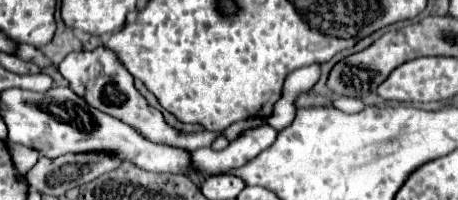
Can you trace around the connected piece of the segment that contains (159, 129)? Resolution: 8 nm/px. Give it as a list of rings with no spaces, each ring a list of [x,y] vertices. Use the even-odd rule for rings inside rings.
[[[99,46],[91,52],[71,52],[69,56],[65,56],[65,60],[59,64],[59,72],[63,74],[63,78],[69,80],[69,86],[75,94],[79,94],[85,102],[89,102],[91,106],[95,106],[97,110],[111,114],[115,118],[121,118],[123,122],[127,122],[129,126],[133,126],[135,130],[139,130],[147,140],[151,142],[163,142],[163,144],[171,144],[171,146],[179,146],[185,148],[189,152],[203,148],[203,146],[211,146],[211,142],[215,140],[215,132],[179,132],[177,128],[169,126],[163,120],[163,114],[149,106],[147,100],[137,92],[135,84],[133,84],[133,76],[119,64],[117,56]]]

